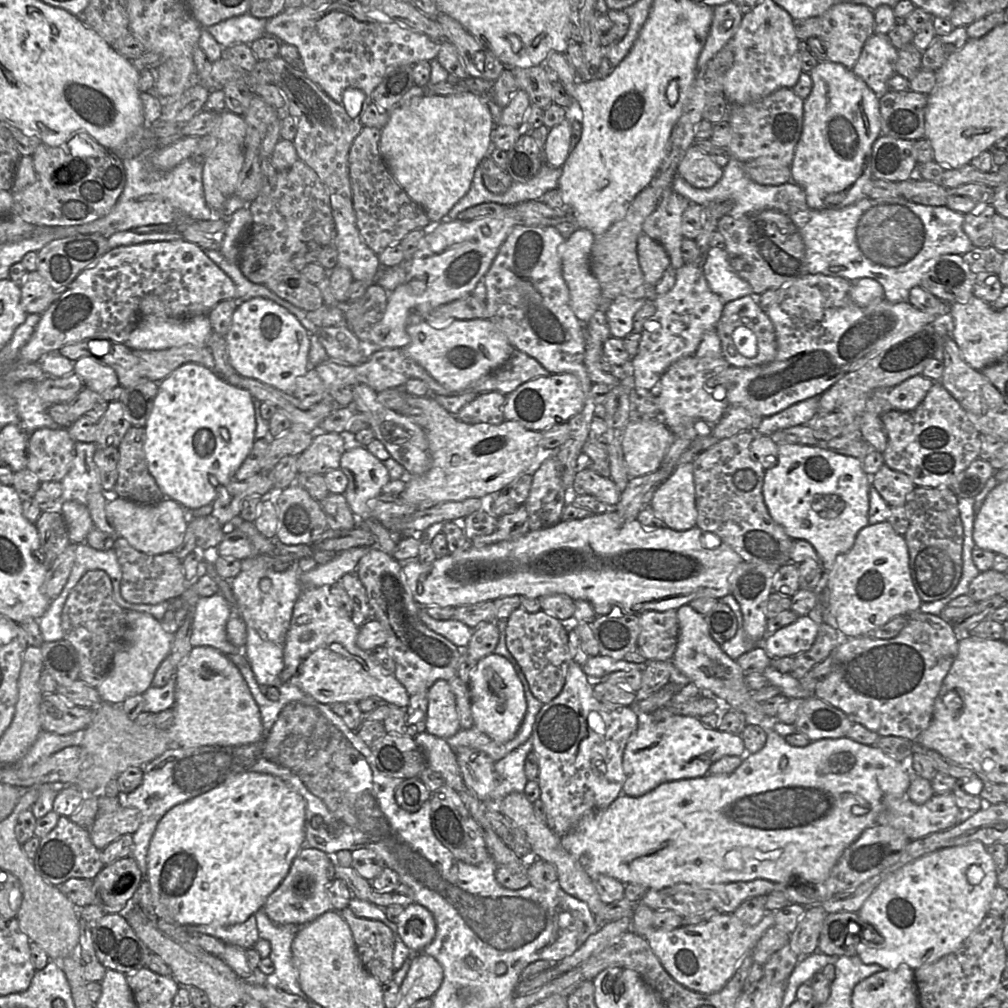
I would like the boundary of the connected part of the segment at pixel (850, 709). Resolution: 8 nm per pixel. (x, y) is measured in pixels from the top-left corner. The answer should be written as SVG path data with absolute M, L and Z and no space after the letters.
M920 610L910 612L908 614L906 625L899 634L893 638L876 639L862 635L843 639L842 642L830 653L833 660L833 667L830 673L817 684L814 695L843 711L852 722L862 724L880 736L896 736L916 741L919 735L928 728L932 720L935 699L940 691L944 678L948 674L951 665L956 658L959 639L960 636L955 633L953 625L946 622L938 615L924 613Z

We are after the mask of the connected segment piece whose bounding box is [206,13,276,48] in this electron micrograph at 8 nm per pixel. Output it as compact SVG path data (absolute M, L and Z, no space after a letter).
M249 13L234 16L206 28L222 48L238 44L250 45L262 37L274 37L266 33L267 19L253 17Z

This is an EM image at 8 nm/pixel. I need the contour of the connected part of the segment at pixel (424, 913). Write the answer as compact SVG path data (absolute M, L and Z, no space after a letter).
M416 902L405 907L396 925L401 939L412 952L422 951L436 935L432 913Z

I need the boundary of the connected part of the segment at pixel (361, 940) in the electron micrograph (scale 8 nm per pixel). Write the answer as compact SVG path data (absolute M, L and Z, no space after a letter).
M350 907L339 914L349 925L357 953L367 971L383 985L393 979L393 932L383 922L357 917Z

